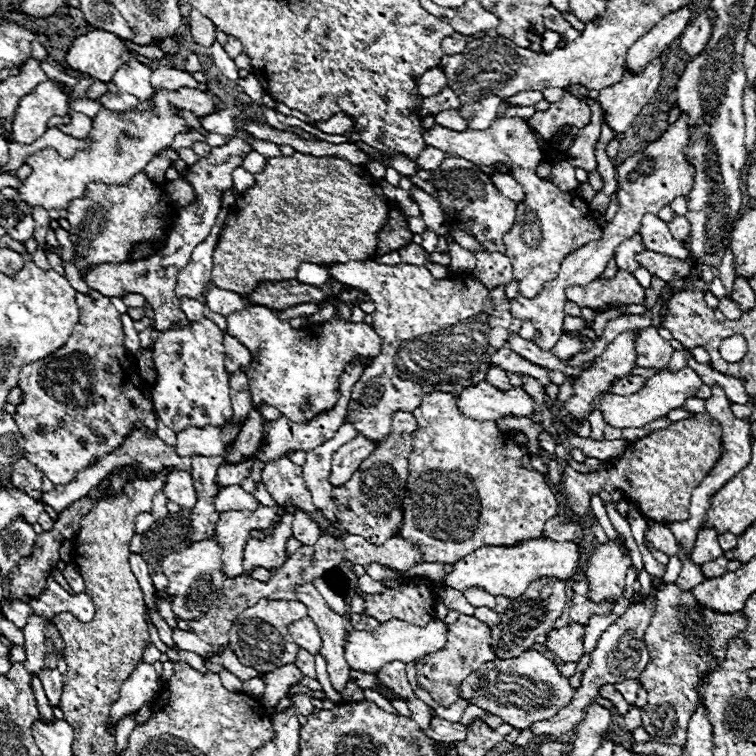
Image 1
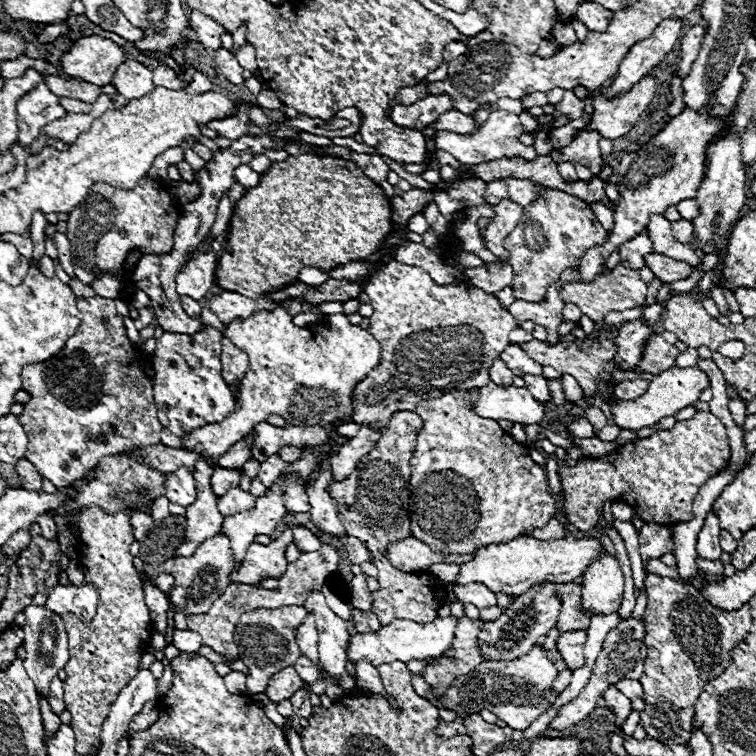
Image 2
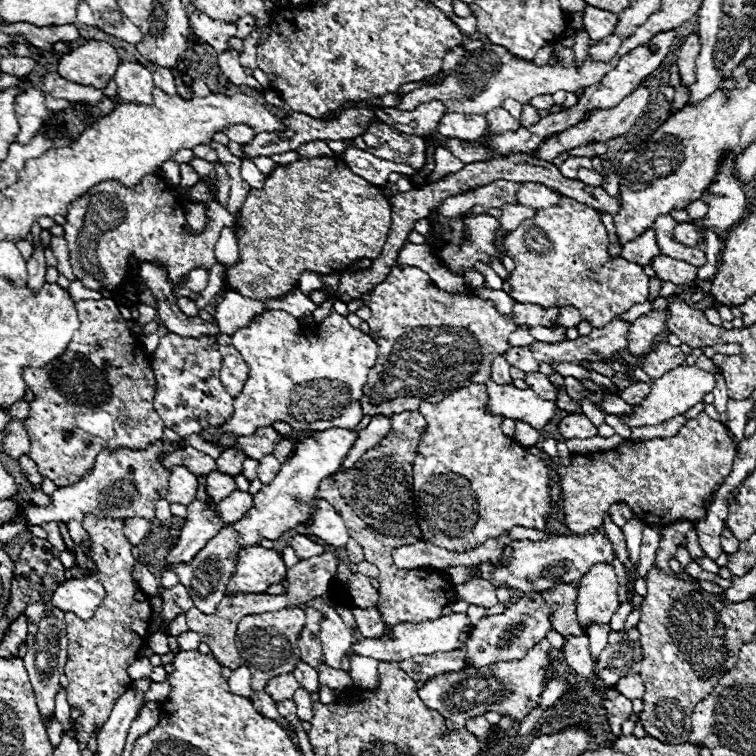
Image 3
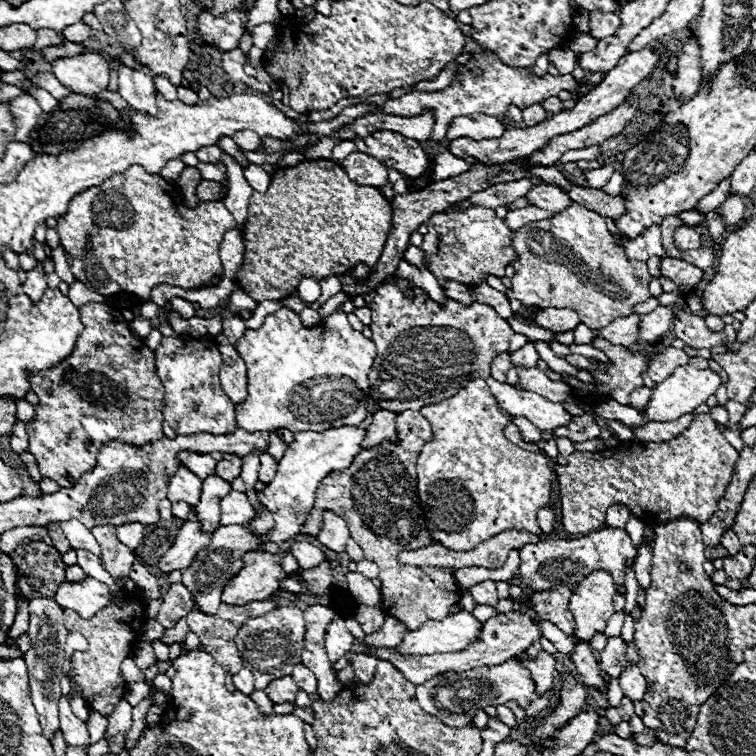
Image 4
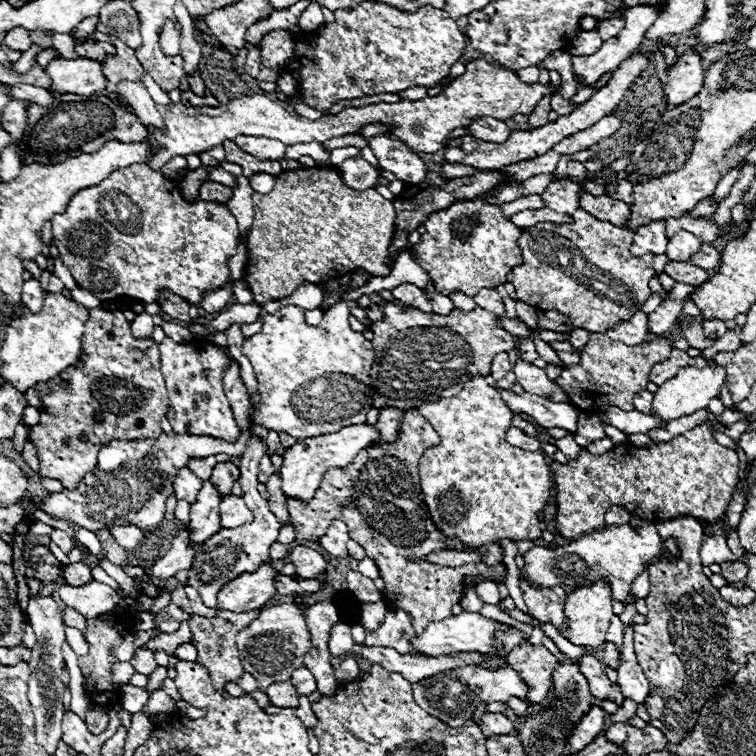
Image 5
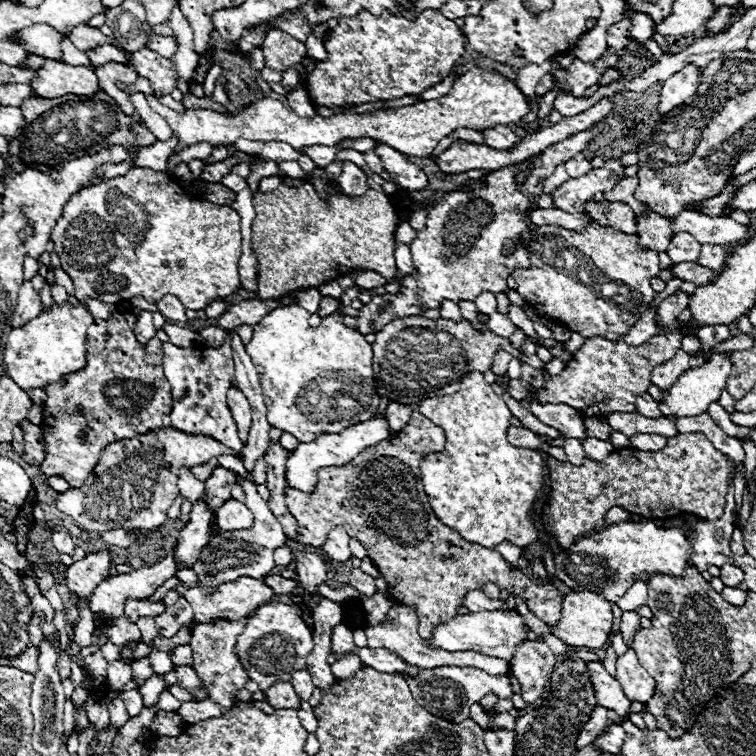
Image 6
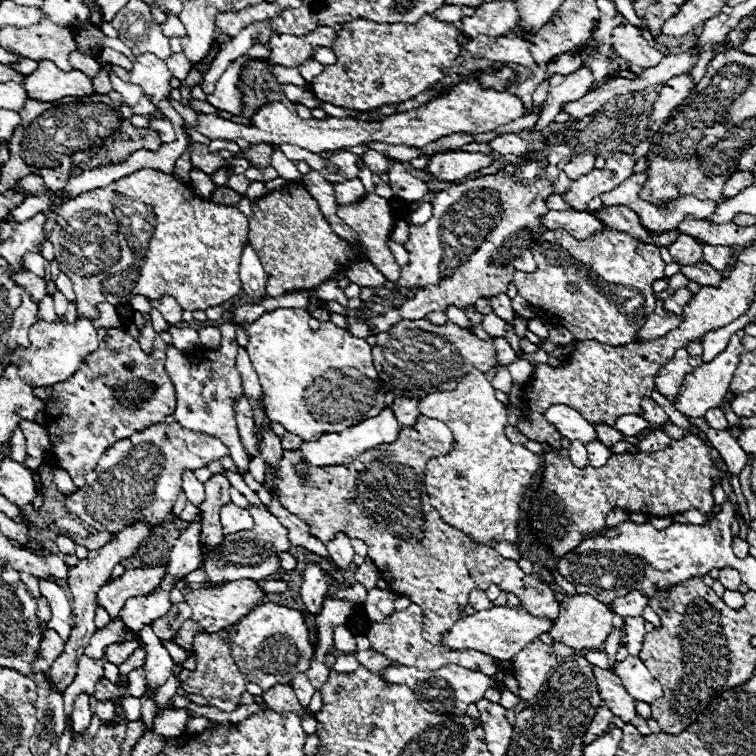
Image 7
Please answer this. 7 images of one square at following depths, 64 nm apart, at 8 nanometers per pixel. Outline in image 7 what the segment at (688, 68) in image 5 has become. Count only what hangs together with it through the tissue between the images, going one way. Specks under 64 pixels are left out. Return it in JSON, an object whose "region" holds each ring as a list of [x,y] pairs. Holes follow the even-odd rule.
{"region":[[[688,72],[670,78],[666,82],[666,86],[662,86],[660,96],[654,102],[654,110],[652,110],[652,116],[650,116],[652,124],[666,120],[670,116],[670,112],[690,96],[692,88],[694,88],[694,80]]]}

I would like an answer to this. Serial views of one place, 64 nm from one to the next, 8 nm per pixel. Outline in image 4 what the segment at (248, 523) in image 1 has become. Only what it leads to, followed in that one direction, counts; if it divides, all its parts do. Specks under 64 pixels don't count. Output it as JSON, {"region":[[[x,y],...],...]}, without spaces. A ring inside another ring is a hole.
{"region":[[[342,426],[330,428],[326,432],[298,432],[294,442],[288,446],[284,458],[278,462],[276,478],[266,484],[264,490],[258,492],[258,502],[274,516],[274,528],[264,536],[268,542],[286,542],[302,528],[302,520],[306,520],[312,504],[314,494],[322,478],[330,472],[348,468],[352,458],[360,452],[360,442],[364,440],[364,430],[356,426]]]}

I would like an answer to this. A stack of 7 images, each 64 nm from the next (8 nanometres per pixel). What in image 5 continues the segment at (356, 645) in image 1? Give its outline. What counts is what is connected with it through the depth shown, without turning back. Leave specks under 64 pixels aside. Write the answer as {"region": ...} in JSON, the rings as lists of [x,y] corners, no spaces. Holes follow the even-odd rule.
{"region":[[[462,612],[440,622],[430,622],[420,636],[414,636],[414,640],[410,640],[410,646],[418,648],[418,652],[426,656],[438,656],[438,654],[450,654],[450,652],[472,652],[472,650],[490,652],[492,636],[496,628],[504,628],[504,624],[484,618],[476,612]]]}

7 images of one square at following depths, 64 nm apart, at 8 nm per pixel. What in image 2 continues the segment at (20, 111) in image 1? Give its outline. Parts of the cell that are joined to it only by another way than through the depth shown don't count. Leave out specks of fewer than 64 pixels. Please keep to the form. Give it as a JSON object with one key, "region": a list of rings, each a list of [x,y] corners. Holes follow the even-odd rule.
{"region":[[[42,82],[32,92],[18,100],[18,144],[32,144],[44,130],[46,124],[66,116],[66,110],[60,104],[60,96],[50,92]]]}

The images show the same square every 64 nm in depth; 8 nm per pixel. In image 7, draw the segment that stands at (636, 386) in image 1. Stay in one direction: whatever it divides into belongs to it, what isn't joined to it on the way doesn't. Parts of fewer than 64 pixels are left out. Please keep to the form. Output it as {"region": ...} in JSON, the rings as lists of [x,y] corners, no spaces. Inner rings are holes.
{"region":[[[642,398],[642,416],[654,424],[654,426],[660,426],[664,422],[668,422],[670,418],[666,416],[666,412],[652,400],[652,398]]]}

